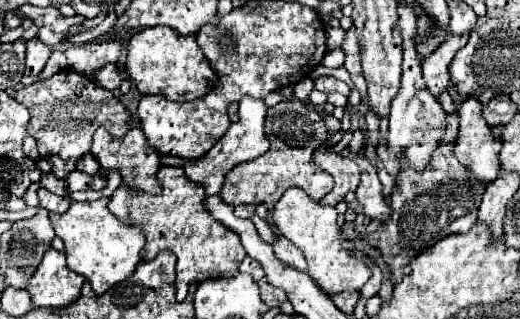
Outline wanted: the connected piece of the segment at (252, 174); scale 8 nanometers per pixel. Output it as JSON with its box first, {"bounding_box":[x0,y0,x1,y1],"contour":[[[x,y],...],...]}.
{"bounding_box":[220,102,334,212],"contour":[[[300,102],[300,106],[292,104],[290,108],[292,110],[288,112],[288,116],[286,116],[286,110],[284,110],[284,116],[282,114],[278,116],[278,130],[280,130],[278,132],[278,150],[272,148],[264,156],[238,164],[234,170],[230,170],[226,176],[226,182],[222,186],[222,192],[220,192],[220,198],[224,202],[228,202],[232,206],[266,204],[268,212],[272,212],[276,198],[280,198],[290,186],[302,188],[316,202],[322,200],[332,190],[334,180],[330,178],[330,174],[314,170],[314,166],[312,166],[314,150],[328,140],[328,132],[330,132],[328,126],[324,124],[322,114],[316,110],[310,110],[308,104],[304,104],[304,102]]]}

